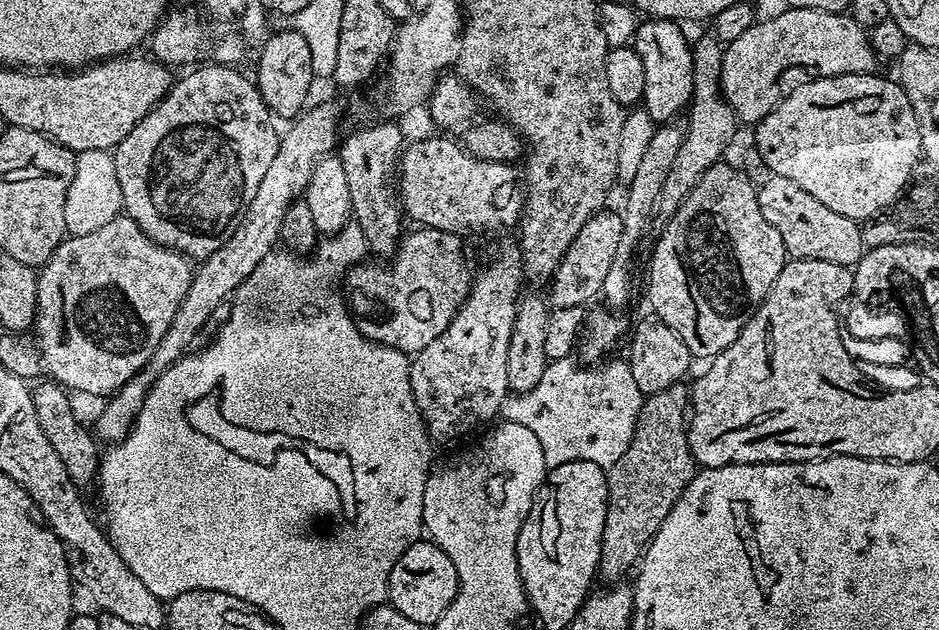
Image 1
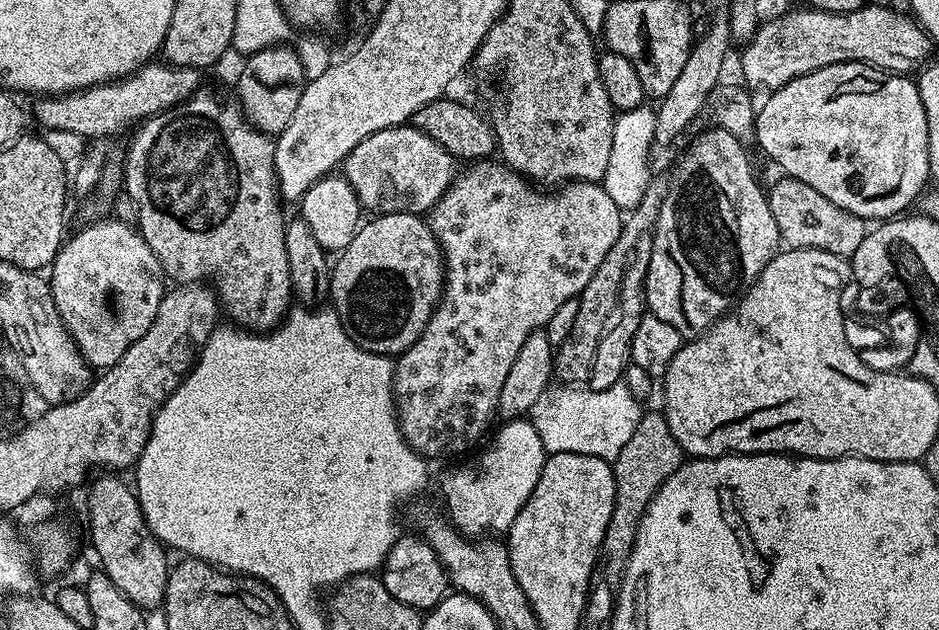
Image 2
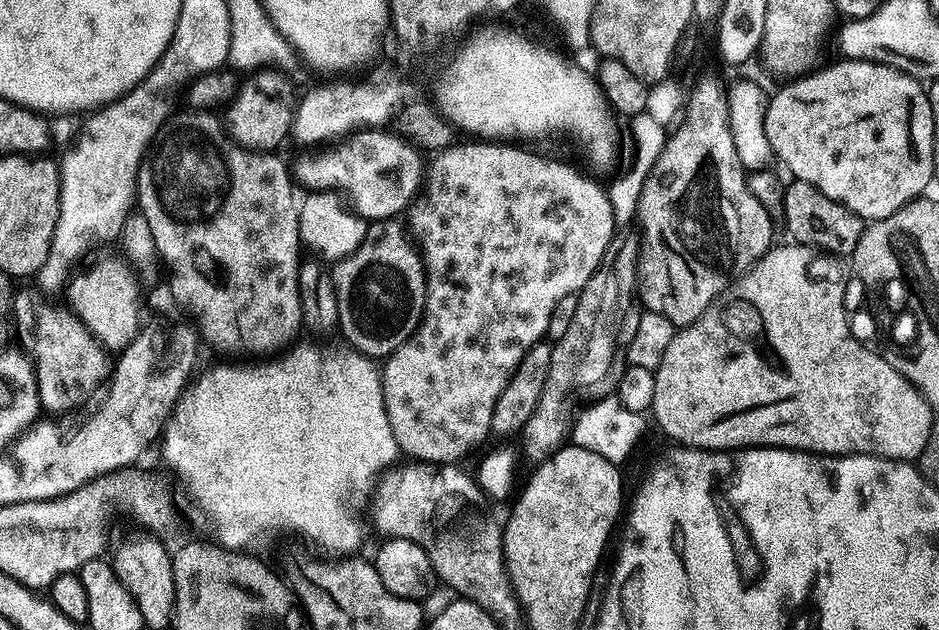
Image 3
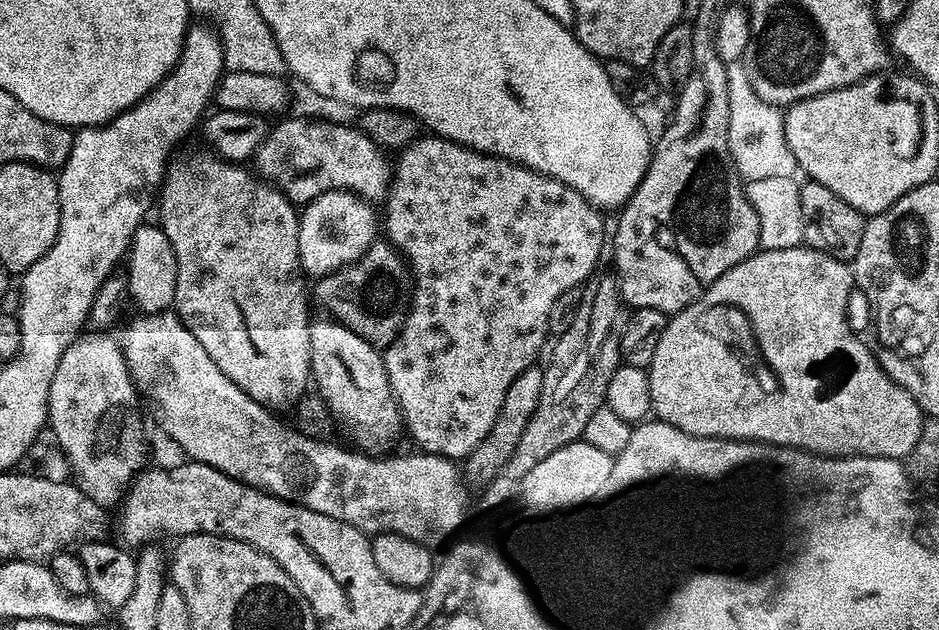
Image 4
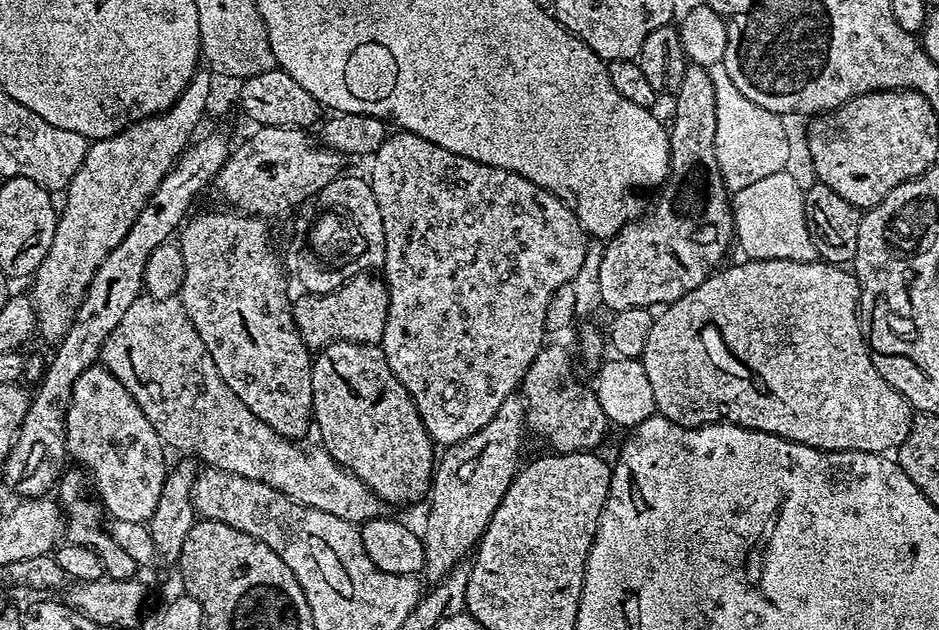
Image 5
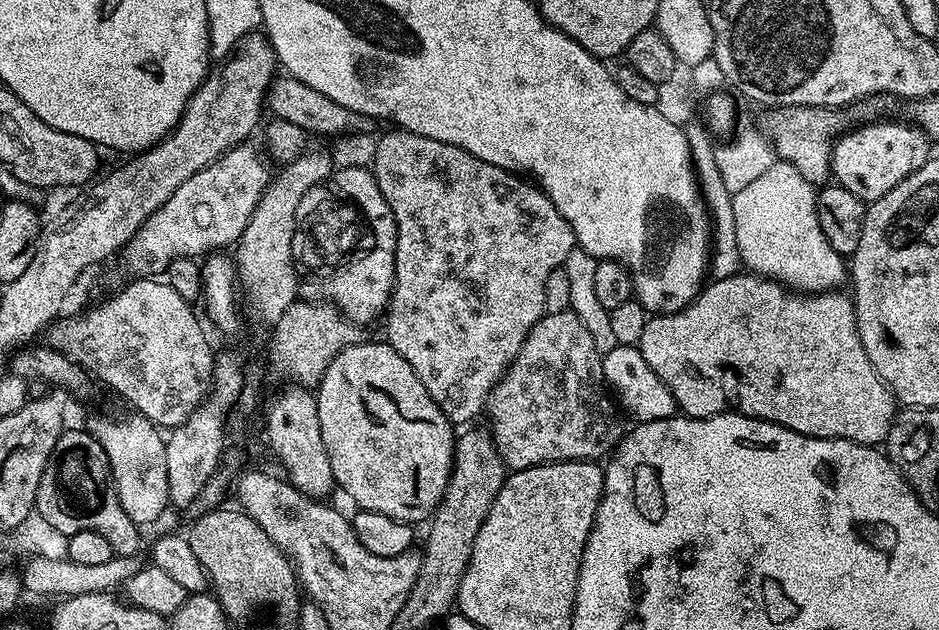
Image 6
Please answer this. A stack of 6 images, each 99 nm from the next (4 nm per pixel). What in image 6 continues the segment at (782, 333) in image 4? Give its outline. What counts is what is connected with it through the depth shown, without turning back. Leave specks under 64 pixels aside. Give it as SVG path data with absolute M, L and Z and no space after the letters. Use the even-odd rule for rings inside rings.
M737 274L721 280L713 279L707 286L701 288L700 295L682 310L653 315L648 321L648 329L644 332L644 337L640 339L639 347L645 356L652 359L651 366L655 372L661 374L676 372L676 384L674 383L676 406L685 416L706 418L707 416L719 416L721 412L731 410L742 416L753 416L755 420L768 420L772 424L781 424L798 434L880 446L887 441L888 431L896 421L898 401L893 396L891 388L874 370L874 366L862 346L862 338L858 334L856 325L856 305L853 297L851 295L843 296L842 293L843 291L833 290L801 294L779 284L777 280L769 280L755 274Z

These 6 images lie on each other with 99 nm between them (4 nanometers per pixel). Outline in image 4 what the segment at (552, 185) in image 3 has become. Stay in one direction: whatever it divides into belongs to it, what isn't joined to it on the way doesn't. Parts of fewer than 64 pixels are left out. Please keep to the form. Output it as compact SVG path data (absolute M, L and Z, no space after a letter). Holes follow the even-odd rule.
M435 134L421 135L399 149L397 156L400 157L395 157L394 160L392 187L389 188L382 204L382 232L388 243L408 261L414 287L412 303L402 330L396 335L394 342L383 349L384 365L390 378L392 393L396 395L396 403L400 406L403 427L416 443L413 445L419 451L460 462L476 449L478 442L482 442L486 434L490 434L490 426L494 426L494 418L498 418L498 410L502 410L502 402L506 402L506 390L510 390L510 382L514 382L514 378L518 378L522 370L537 363L536 355L544 344L544 336L549 335L550 306L554 306L556 299L566 294L566 290L580 288L601 263L600 250L605 217L601 209L582 198L578 190L566 186L553 176L535 172L525 164L515 164L512 160L504 160L500 156L487 156L484 152L475 152L473 148L455 144L453 140L443 140Z

